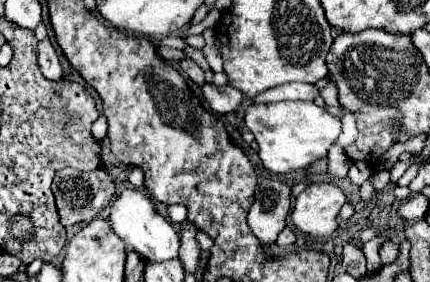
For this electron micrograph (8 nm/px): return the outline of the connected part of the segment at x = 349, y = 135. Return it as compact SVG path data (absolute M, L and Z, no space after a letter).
M339 106L341 108L341 112L343 112L343 116L341 116L341 122L343 122L343 132L341 132L341 136L337 138L337 144L341 146L341 148L347 148L347 146L351 146L355 140L357 140L357 124L355 124L355 116L345 108L345 106Z

